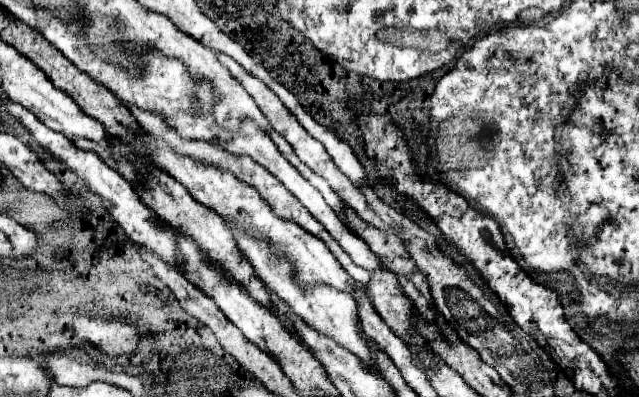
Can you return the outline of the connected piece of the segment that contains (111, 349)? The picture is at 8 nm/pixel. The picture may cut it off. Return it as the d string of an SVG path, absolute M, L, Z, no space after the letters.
M78 316L78 318L74 318L72 324L74 324L74 334L80 340L104 348L108 352L108 356L132 352L138 342L138 334L140 334L138 328L132 324L110 322L104 318Z

